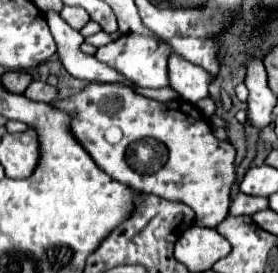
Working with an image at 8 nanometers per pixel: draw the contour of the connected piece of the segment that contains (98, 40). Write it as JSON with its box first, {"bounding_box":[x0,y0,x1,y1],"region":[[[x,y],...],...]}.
{"bounding_box":[84,31,118,47],"region":[[[100,31],[100,33],[92,35],[92,37],[86,37],[84,41],[86,41],[86,43],[90,43],[90,45],[94,45],[94,47],[102,47],[102,45],[106,45],[106,43],[114,41],[114,39],[116,39],[116,35],[118,35],[118,33],[114,33],[114,35],[108,35],[108,33]]]}

